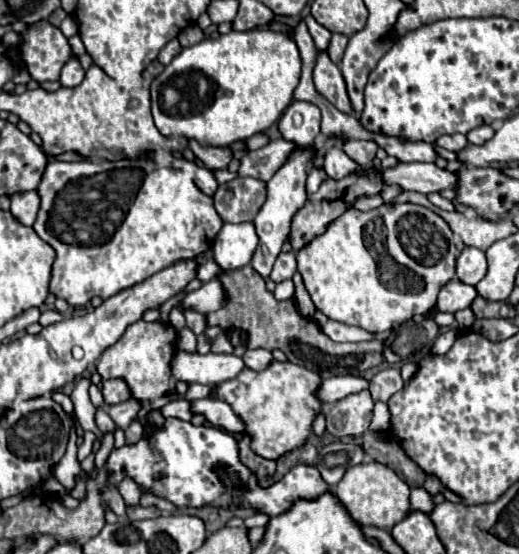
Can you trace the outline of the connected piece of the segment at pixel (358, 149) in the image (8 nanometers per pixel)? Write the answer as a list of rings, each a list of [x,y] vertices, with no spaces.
[[[345,141],[343,151],[359,165],[369,165],[375,159],[377,145],[371,145],[371,141]]]

